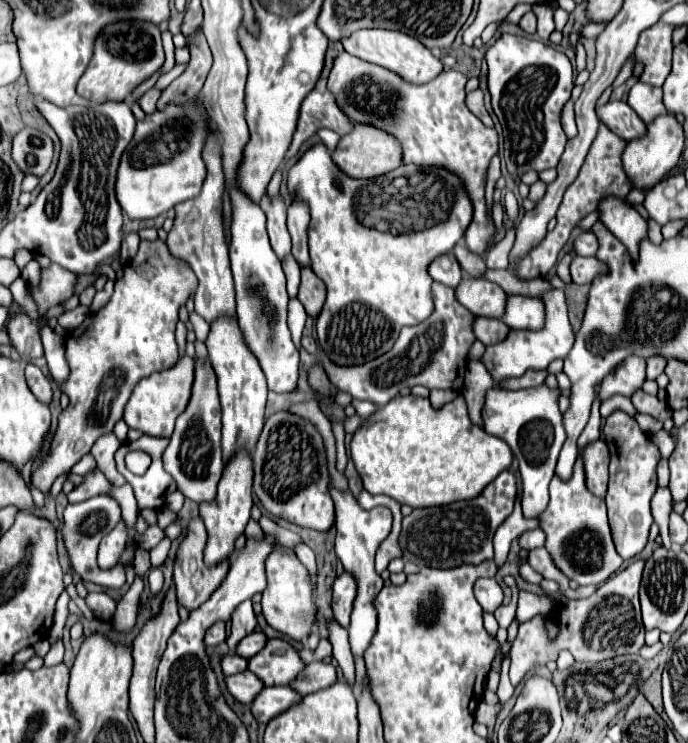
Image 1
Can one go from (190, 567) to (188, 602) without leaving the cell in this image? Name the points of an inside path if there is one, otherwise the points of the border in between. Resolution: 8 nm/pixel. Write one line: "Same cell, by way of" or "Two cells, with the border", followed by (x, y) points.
Same cell, by way of (186, 584)

